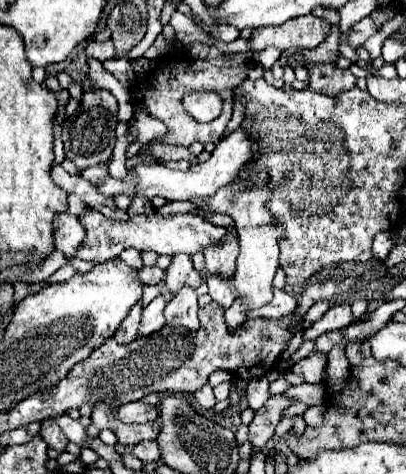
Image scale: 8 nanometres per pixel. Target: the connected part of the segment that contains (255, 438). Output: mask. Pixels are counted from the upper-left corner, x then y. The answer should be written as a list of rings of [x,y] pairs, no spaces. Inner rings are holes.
[[[274,394],[268,398],[268,402],[256,410],[254,420],[250,422],[250,444],[252,444],[252,458],[262,452],[266,442],[272,438],[276,424],[282,420],[284,410],[294,404],[294,398],[288,398],[286,394]]]

